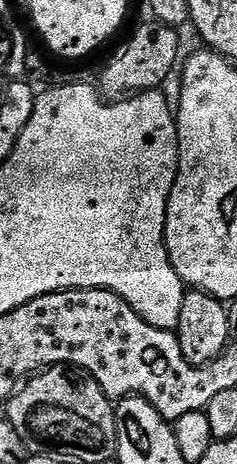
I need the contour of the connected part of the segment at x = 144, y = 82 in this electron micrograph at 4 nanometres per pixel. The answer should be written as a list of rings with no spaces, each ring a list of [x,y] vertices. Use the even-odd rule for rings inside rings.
[[[158,21],[143,23],[135,31],[135,36],[127,43],[120,59],[115,59],[103,71],[101,91],[108,100],[129,99],[132,95],[141,95],[144,91],[162,88],[163,82],[171,75],[171,70],[180,62],[180,32],[169,24]]]

